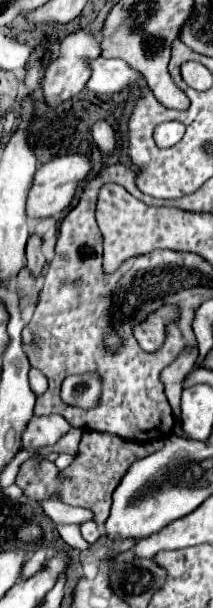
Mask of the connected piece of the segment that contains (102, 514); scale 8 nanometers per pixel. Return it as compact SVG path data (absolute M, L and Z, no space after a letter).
M84 432L80 450L76 460L66 468L58 470L54 462L48 458L38 460L38 456L32 456L22 462L16 484L22 488L22 492L32 500L48 500L52 496L58 496L64 504L70 506L82 506L94 512L94 522L102 526L110 514L112 506L112 490L120 484L120 478L124 476L124 470L136 462L136 458L144 458L164 446L164 440L158 438L154 442L130 442L114 434L102 434L102 432Z

